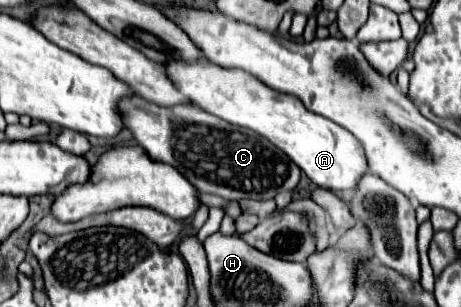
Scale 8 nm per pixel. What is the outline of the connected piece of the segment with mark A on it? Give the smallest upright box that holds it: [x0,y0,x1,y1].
[165,61,367,191]

